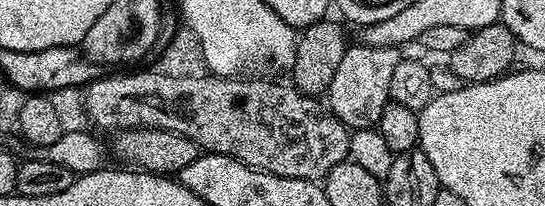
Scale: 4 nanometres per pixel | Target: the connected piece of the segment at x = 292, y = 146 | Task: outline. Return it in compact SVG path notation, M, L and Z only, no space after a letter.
M119 71L116 72L119 73L116 77L104 75L100 77L98 81L92 81L90 85L86 86L87 116L90 118L90 124L92 126L96 127L96 125L100 125L103 129L115 129L114 131L122 131L124 129L164 129L165 131L177 131L181 135L185 135L189 139L197 142L200 150L232 157L241 163L245 163L249 167L260 169L266 173L272 173L278 177L296 177L297 179L305 179L306 181L319 181L326 177L329 171L333 171L333 167L337 167L337 163L348 160L347 152L349 151L351 133L347 126L342 125L342 123L332 115L330 108L324 107L316 98L305 95L300 89L295 88L295 86L290 83L278 85L275 81L247 81L251 79L216 77L214 75L206 75L193 79L173 79L173 77L165 75L160 71L154 71L154 73L131 72L135 71Z

